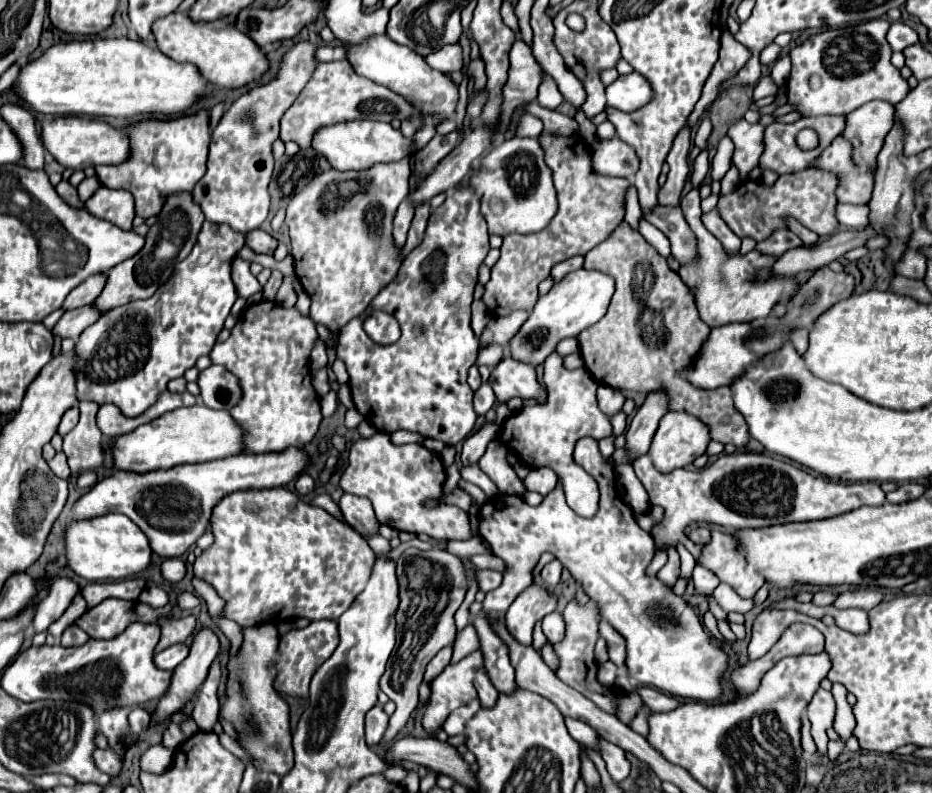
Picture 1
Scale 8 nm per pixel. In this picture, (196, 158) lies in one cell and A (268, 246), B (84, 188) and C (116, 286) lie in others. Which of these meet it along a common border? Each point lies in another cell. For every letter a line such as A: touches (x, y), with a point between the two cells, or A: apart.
A: apart
B: touches (99, 180)
C: touches (166, 197)

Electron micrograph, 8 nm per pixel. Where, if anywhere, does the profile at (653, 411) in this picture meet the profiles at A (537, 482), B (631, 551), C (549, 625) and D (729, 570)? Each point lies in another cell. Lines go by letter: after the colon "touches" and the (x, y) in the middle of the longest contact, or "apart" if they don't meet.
A: apart
B: apart
C: apart
D: apart

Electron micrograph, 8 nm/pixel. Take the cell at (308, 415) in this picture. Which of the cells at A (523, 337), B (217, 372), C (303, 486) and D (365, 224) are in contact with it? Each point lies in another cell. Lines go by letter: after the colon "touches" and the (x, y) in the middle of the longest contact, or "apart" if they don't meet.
A: apart
B: touches (236, 378)
C: apart
D: touches (311, 318)

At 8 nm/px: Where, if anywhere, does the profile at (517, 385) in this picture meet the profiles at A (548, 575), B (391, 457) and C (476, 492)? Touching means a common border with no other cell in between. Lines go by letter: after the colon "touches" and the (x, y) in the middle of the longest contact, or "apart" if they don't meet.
A: apart
B: apart
C: apart

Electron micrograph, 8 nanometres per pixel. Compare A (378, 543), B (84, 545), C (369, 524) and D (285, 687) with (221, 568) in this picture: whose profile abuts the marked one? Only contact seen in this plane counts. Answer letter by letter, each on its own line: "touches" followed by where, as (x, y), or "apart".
A: touches (370, 546)
B: apart
C: touches (354, 529)
D: touches (323, 619)

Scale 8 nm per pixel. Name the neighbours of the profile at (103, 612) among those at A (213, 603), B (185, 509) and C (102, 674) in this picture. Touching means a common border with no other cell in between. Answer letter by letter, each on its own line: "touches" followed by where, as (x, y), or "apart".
A: apart
B: apart
C: touches (123, 630)

